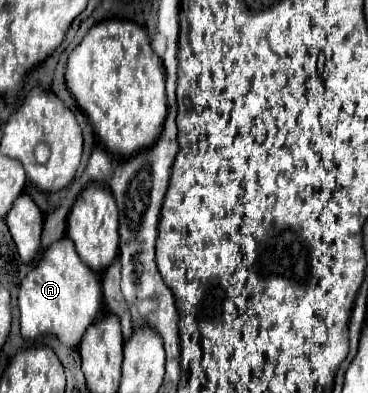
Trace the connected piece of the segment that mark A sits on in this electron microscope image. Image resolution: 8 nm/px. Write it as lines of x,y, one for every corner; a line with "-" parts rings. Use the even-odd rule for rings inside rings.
64,236
44,252
40,264
20,282
18,308
24,338
52,334
62,342
62,346
78,348
86,328
104,314
102,284
98,276
80,260
74,242

